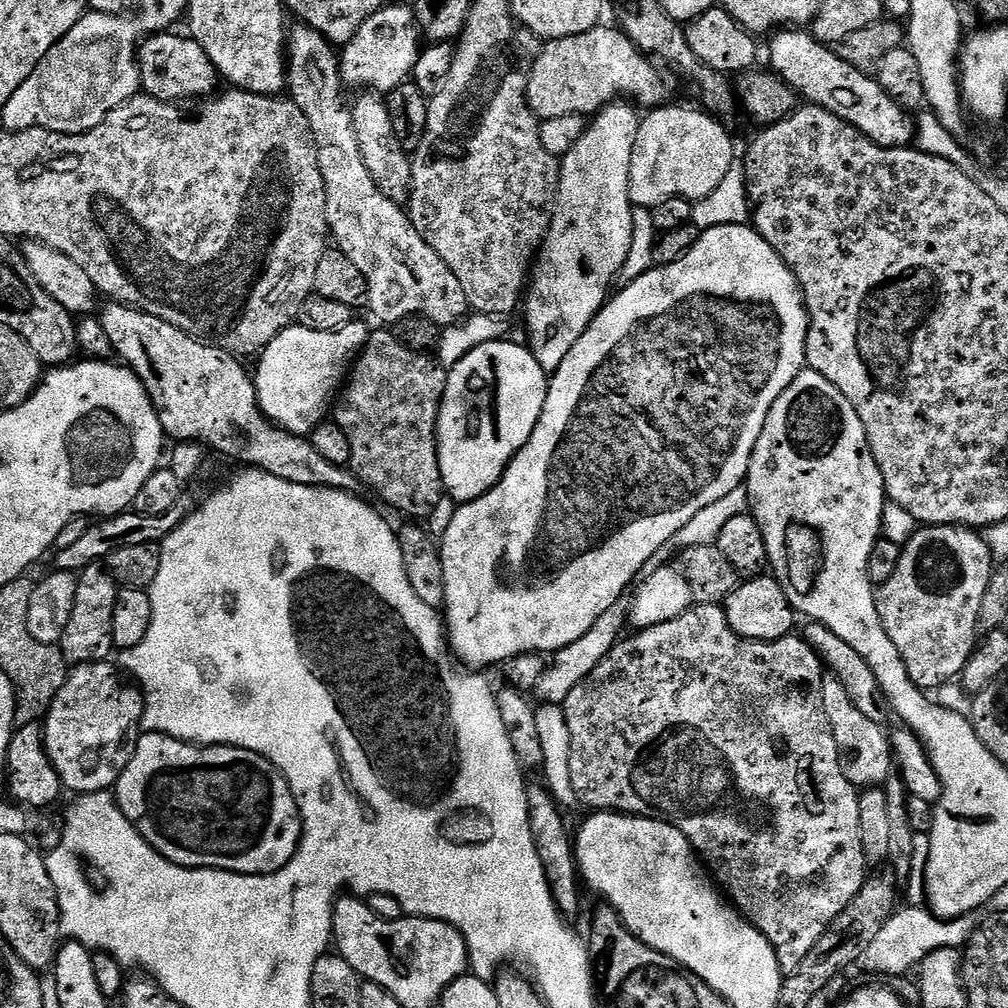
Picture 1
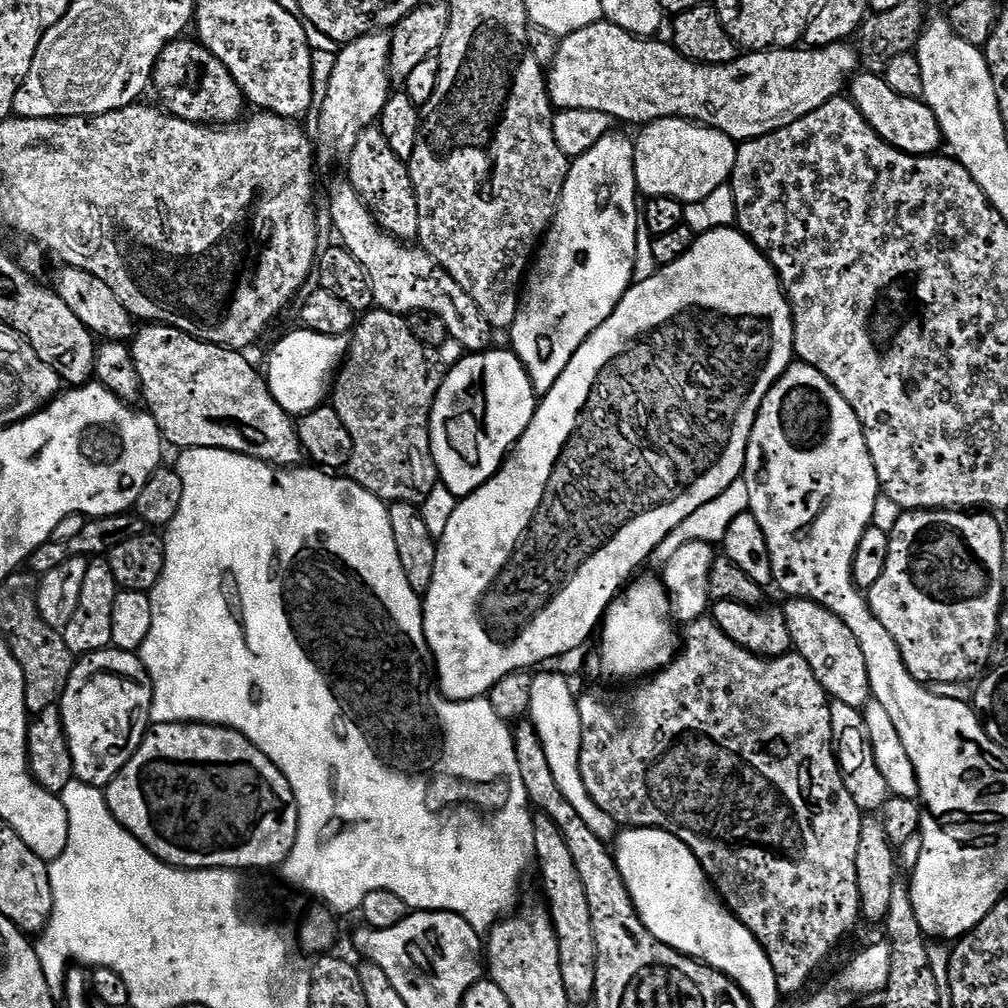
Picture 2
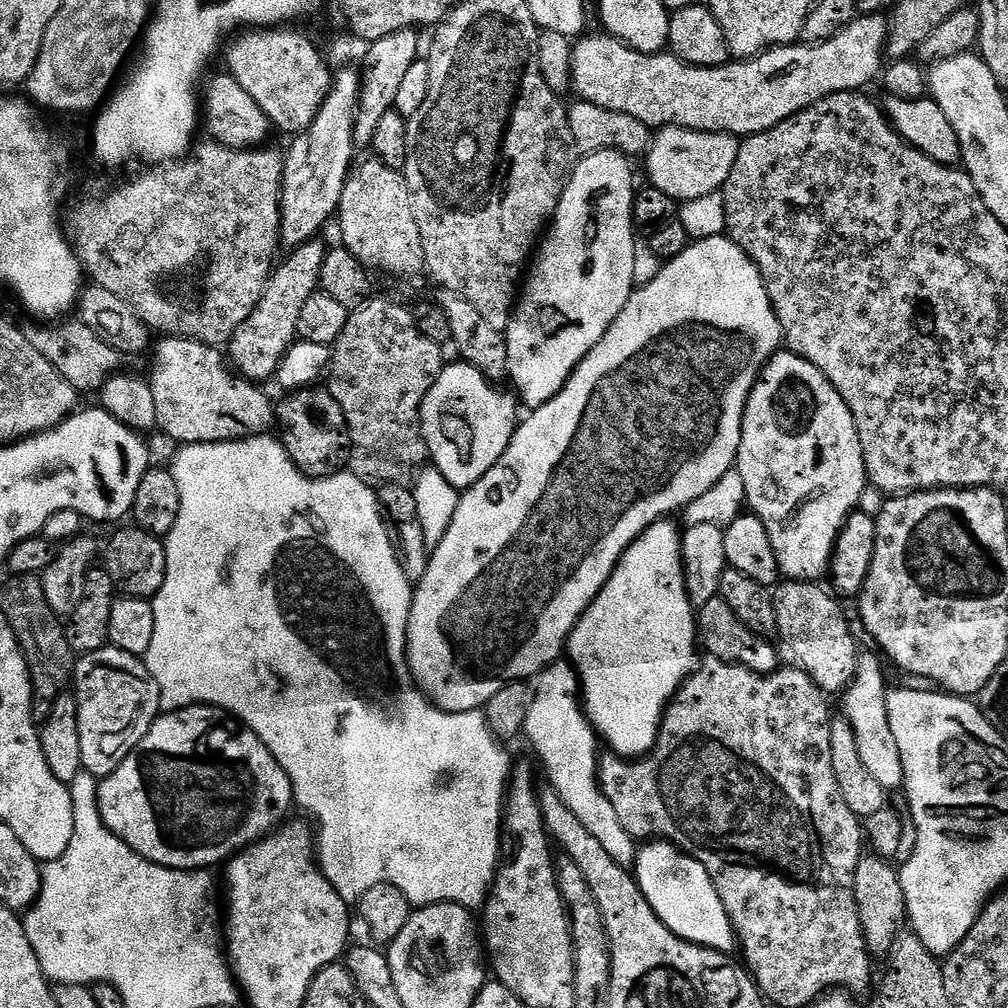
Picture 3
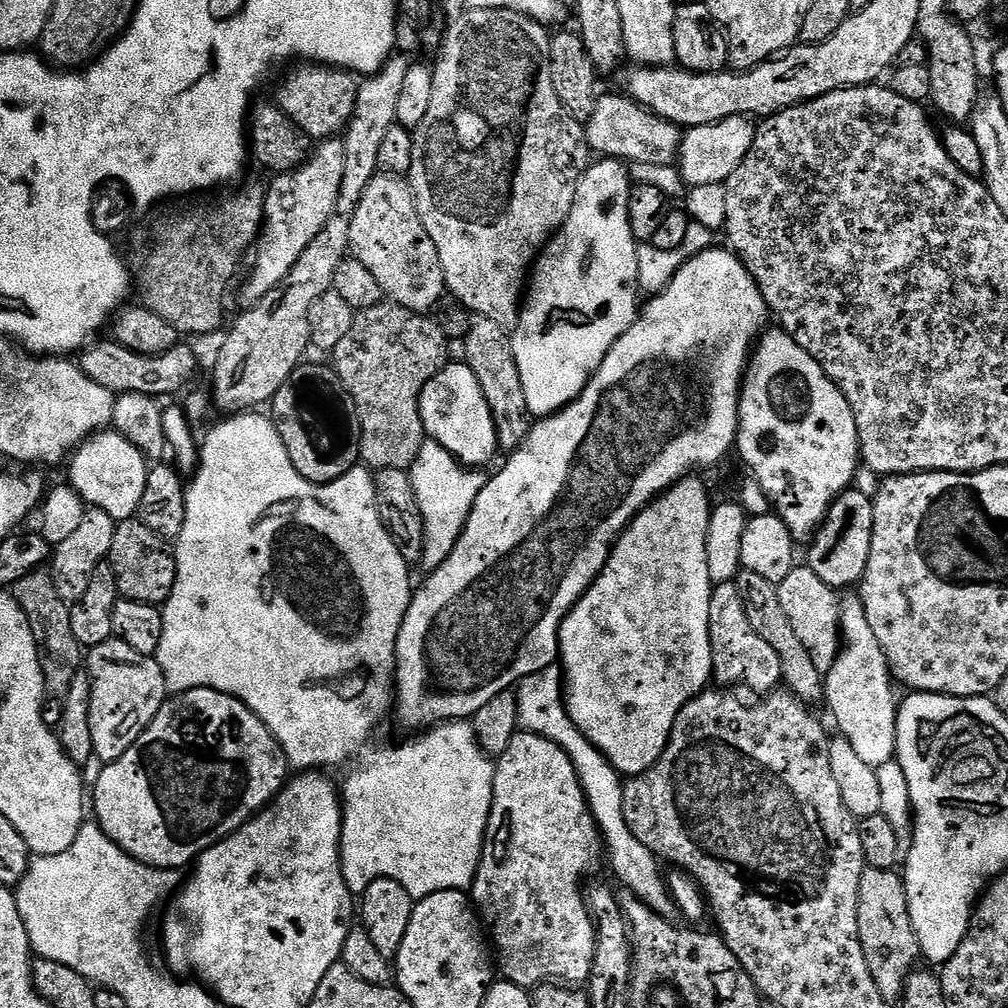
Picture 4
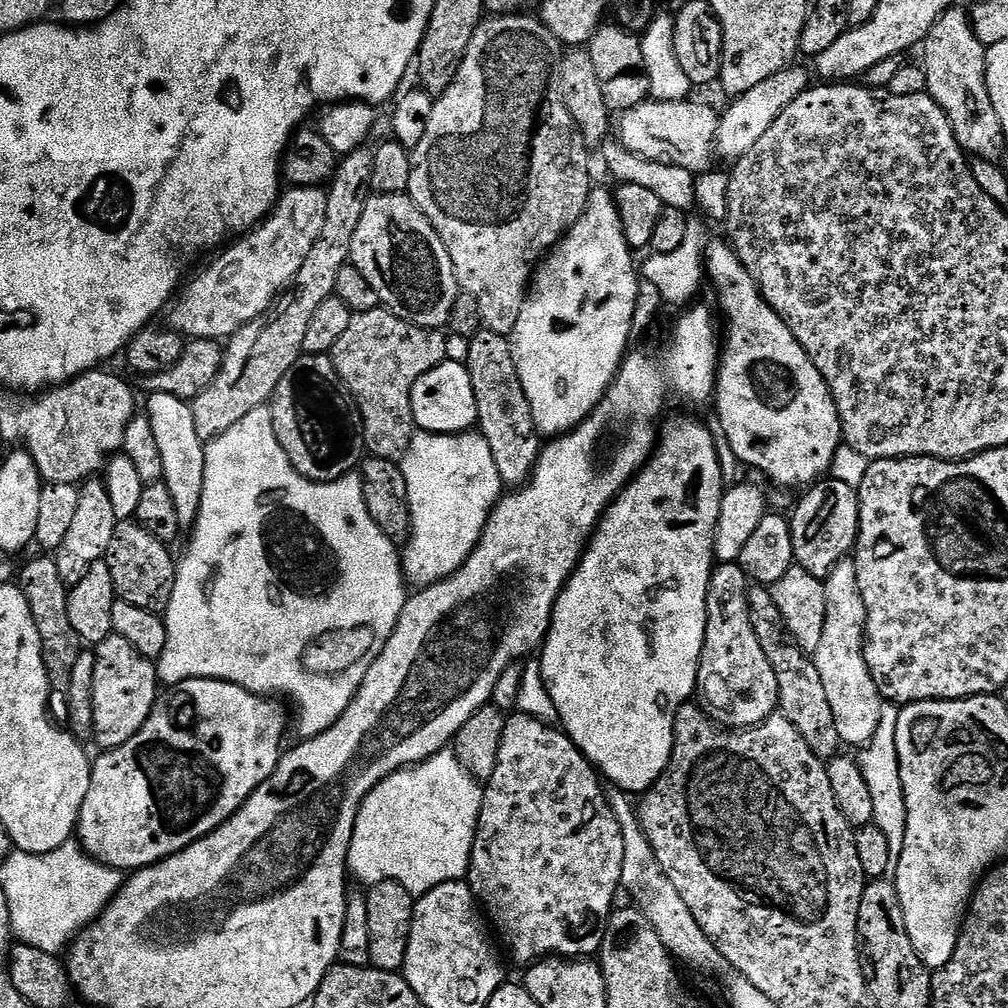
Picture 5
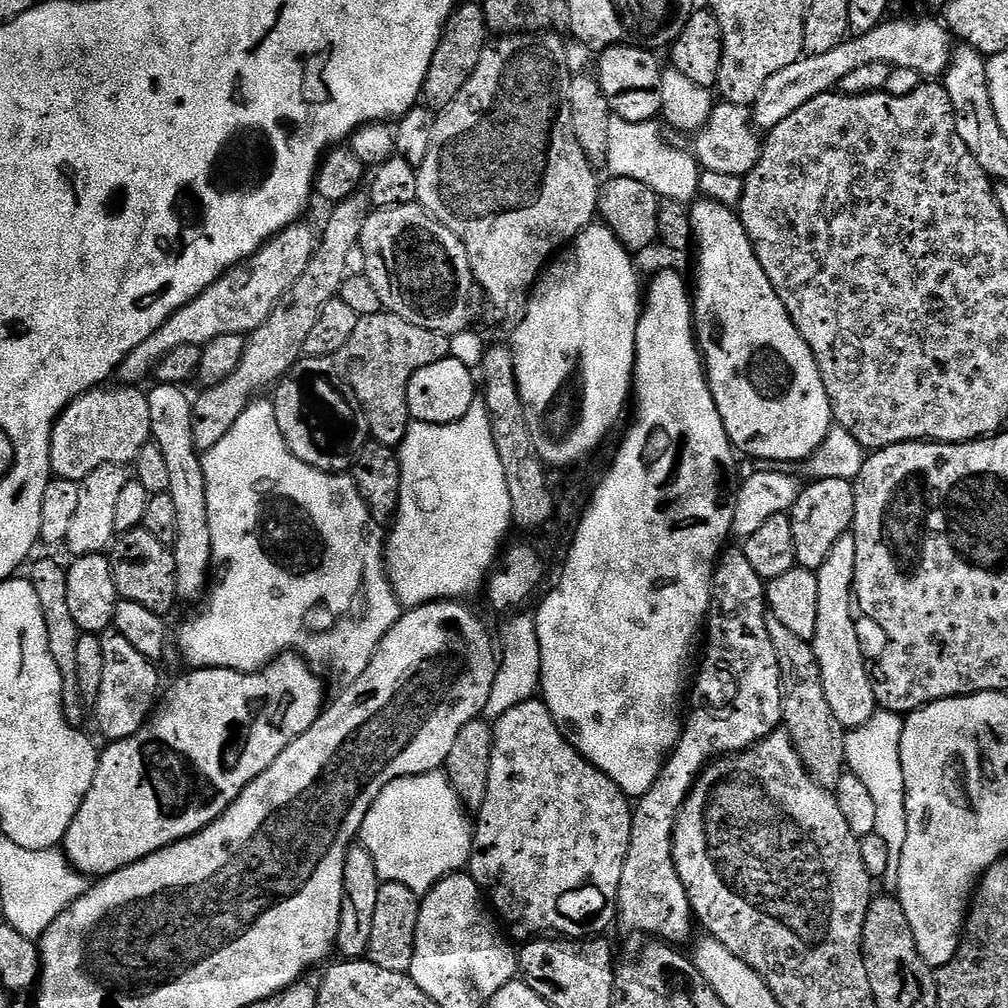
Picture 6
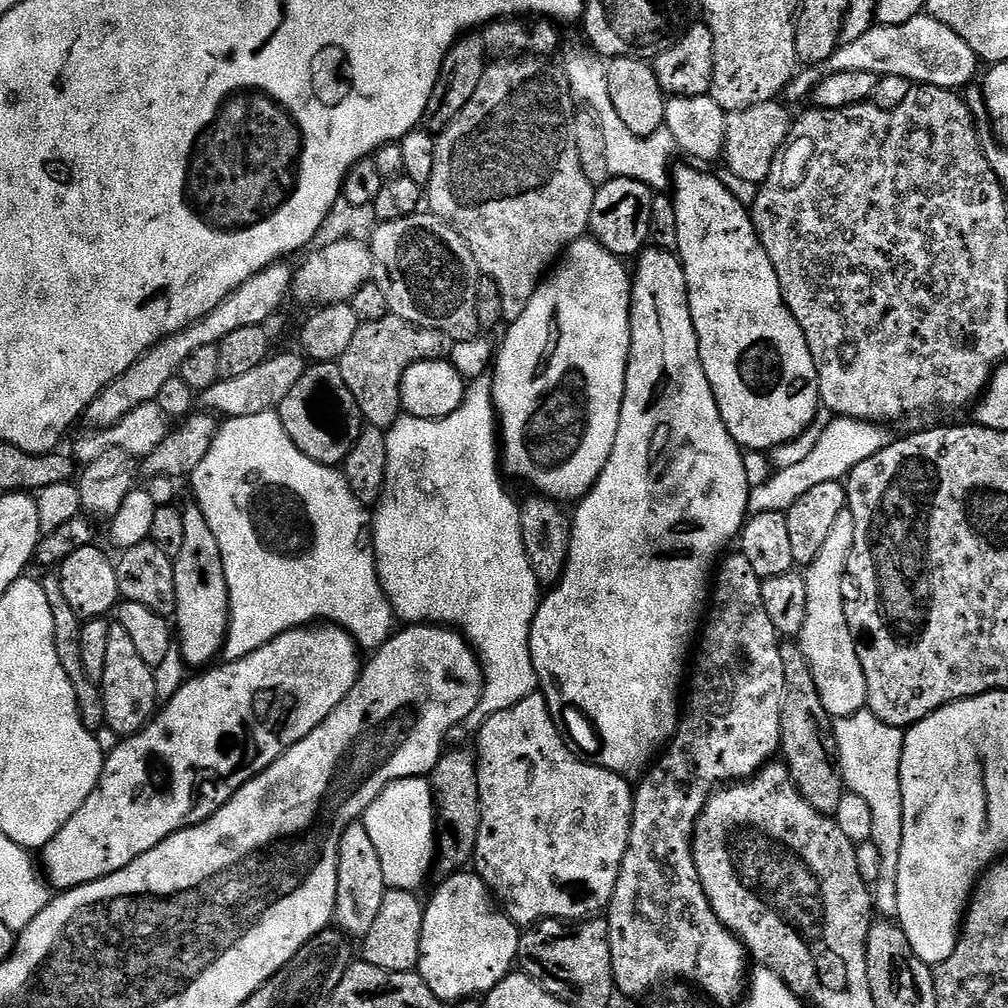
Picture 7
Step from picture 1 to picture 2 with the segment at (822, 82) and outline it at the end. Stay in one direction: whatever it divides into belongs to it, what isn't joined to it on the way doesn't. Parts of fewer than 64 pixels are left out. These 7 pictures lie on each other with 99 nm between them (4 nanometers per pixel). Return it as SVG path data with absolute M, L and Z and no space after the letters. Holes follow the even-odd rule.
M864 70L853 76L850 99L854 106L858 106L862 118L866 118L866 122L870 122L873 130L890 146L911 156L931 156L941 151L944 135L938 126L938 118L934 118L934 110L930 110L923 99L902 98L902 94L894 94L894 90L886 86L883 75Z

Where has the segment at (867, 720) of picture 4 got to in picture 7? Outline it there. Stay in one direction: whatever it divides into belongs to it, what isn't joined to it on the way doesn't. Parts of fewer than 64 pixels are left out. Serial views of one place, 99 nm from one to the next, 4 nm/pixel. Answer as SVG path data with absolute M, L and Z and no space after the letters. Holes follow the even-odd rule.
M846 510L838 514L826 543L822 550L818 550L818 558L814 558L814 562L807 565L803 573L806 582L806 622L798 637L798 647L814 674L814 686L818 686L822 706L826 706L833 718L863 712L868 702L860 648L852 637L855 636L854 630L848 625L842 594L842 582L848 573L848 559L853 550L854 514Z

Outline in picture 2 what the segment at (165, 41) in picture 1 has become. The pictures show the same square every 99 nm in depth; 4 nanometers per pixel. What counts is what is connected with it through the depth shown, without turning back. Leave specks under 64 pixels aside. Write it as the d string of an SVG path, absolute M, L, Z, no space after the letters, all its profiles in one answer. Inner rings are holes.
M195 39L171 40L156 59L151 87L160 95L159 103L169 116L195 124L234 124L245 115L246 99L230 71Z

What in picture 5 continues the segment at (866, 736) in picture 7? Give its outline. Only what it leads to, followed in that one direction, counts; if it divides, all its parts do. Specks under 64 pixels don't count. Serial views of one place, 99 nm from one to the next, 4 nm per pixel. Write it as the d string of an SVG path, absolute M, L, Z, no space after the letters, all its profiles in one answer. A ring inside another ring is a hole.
M891 702L880 705L878 730L874 730L874 738L866 745L868 752L864 757L859 757L858 763L864 769L868 778L868 785L874 794L874 818L872 823L886 834L890 841L890 858L893 862L902 858L904 849L904 827L906 826L906 810L904 809L904 787L900 777L900 763L896 757L896 727L900 717L900 708Z

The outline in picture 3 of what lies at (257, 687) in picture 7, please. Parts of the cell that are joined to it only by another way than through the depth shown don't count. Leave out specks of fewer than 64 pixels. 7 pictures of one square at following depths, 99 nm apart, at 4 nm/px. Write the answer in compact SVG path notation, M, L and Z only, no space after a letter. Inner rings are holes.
M202 704L157 716L146 738L99 785L102 822L142 858L167 868L208 870L211 864L223 865L237 852L275 832L294 808L290 778L262 738L223 708Z

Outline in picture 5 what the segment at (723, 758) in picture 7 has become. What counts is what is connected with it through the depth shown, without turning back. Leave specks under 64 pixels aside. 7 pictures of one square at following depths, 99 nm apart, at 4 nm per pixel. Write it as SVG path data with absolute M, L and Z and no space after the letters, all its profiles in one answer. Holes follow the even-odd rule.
M717 563L713 567L708 587L706 638L694 696L698 707L728 730L760 724L777 711L780 702L774 666L770 666L770 658L766 658L762 646L758 646L758 634L754 634L754 626L750 626L749 587L748 575L739 563Z

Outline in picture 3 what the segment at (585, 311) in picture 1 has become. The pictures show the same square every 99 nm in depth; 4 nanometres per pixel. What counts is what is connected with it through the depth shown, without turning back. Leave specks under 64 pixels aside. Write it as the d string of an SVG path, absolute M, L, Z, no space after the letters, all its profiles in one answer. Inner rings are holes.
M614 150L587 153L568 177L556 215L552 217L546 235L539 241L506 333L508 376L516 383L519 399L523 403L525 400L529 409L541 408L563 390L572 371L594 346L598 346L637 287L634 254L638 233L632 222L632 203L638 184L632 181L632 164L629 157Z

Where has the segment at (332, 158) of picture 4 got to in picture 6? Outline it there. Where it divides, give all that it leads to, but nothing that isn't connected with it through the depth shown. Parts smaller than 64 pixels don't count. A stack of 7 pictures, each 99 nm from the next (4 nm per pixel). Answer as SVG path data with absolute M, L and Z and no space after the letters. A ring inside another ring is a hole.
M297 222L284 228L277 236L273 236L259 252L224 273L215 284L212 284L199 298L184 308L177 310L173 316L142 346L135 348L120 363L118 376L125 385L140 386L147 376L151 377L156 367L172 350L180 346L196 346L203 349L214 339L223 335L250 334L276 309L288 291L302 278L306 266L310 266L312 255L318 247L318 232L305 222Z

